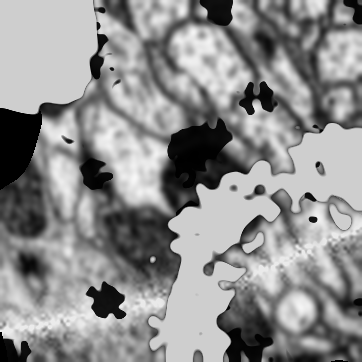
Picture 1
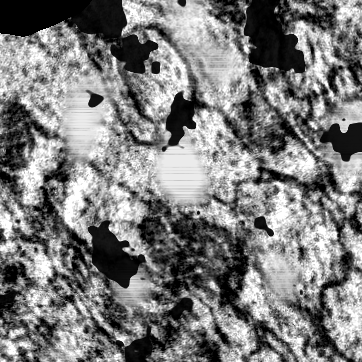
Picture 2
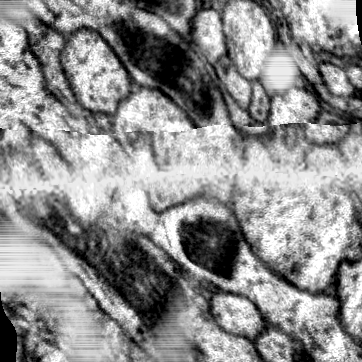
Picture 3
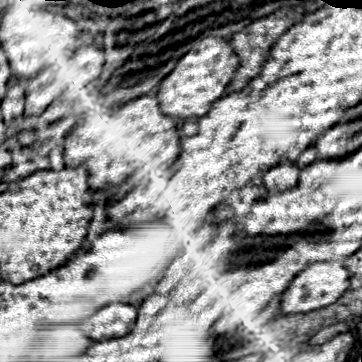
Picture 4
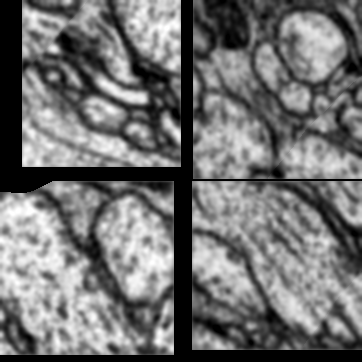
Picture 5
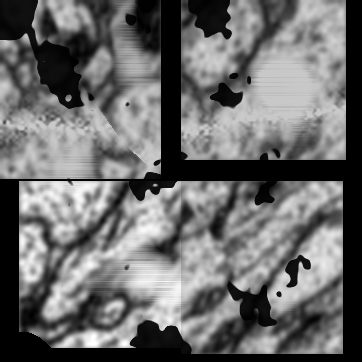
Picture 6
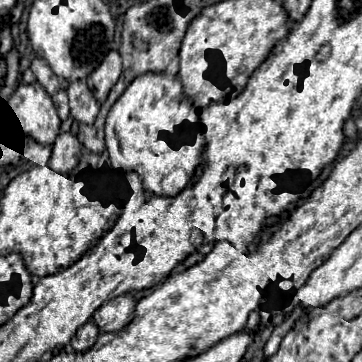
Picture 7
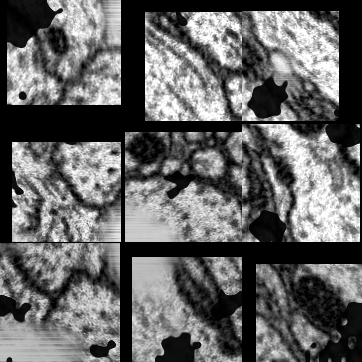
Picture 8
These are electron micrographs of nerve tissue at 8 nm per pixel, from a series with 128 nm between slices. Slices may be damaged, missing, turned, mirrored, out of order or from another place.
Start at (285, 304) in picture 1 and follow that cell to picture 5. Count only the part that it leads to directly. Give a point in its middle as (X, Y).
(141, 133)

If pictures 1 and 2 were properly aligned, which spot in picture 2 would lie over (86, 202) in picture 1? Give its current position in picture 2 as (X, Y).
(58, 257)

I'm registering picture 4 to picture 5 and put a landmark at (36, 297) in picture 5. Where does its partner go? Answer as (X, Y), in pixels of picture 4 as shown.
(297, 117)

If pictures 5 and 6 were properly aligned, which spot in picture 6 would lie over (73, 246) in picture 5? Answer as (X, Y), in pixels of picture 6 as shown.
(279, 29)

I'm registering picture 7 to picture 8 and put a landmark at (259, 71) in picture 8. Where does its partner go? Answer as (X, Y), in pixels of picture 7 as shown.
(298, 313)

